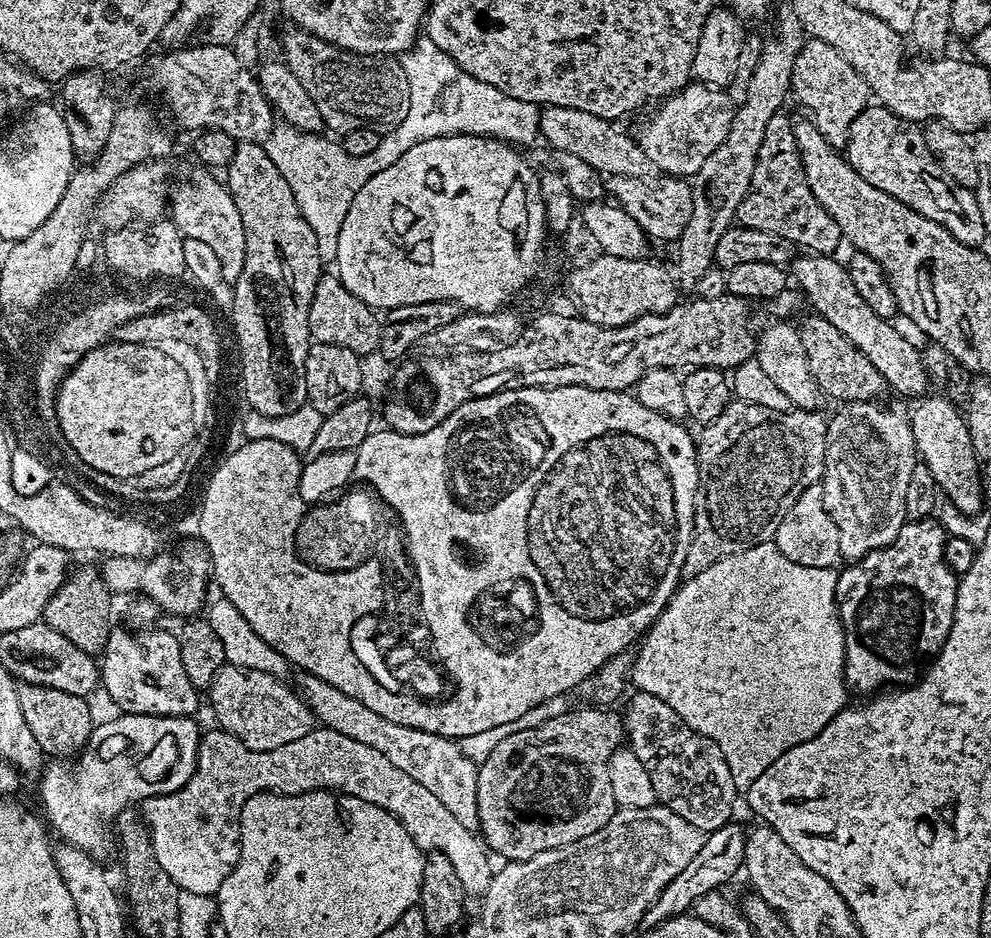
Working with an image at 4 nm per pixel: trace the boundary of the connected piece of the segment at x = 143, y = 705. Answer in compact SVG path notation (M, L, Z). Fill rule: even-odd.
M113 634L102 656L102 684L121 704L123 711L137 716L175 716L192 718L200 708L201 693L186 676L182 666L180 642L175 635L157 635L152 652L141 651L133 644L126 644L129 635Z

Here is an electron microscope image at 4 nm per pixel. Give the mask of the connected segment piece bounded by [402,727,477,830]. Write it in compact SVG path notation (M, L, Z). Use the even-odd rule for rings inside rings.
M414 727L408 732L412 732L412 768L402 770L419 784L424 784L464 828L473 829L477 821L475 761L472 762L451 737L430 734Z

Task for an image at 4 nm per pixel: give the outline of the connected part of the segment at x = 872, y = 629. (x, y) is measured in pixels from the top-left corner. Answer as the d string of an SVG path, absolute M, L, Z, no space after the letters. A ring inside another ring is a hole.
M929 518L927 520L908 520L902 530L898 530L898 538L894 538L894 542L890 542L884 548L880 548L876 552L870 552L864 557L863 567L868 567L868 576L864 576L852 588L852 593L848 597L841 599L838 604L838 615L841 624L844 625L844 682L845 685L864 683L868 688L880 688L884 684L884 680L888 684L892 684L896 680L896 668L900 668L900 672L904 676L908 676L916 668L919 660L935 657L936 653L944 647L946 638L952 629L952 619L954 618L954 606L956 605L956 585L958 576L950 567L949 561L944 554L944 538L946 539L946 531L943 523L939 519Z

